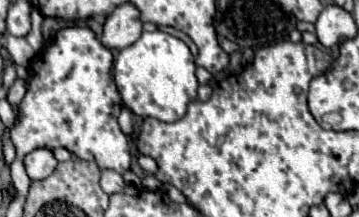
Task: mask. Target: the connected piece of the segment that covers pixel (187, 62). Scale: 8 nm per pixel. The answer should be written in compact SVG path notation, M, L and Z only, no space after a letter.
M144 31L134 45L118 53L114 61L114 81L124 105L132 113L158 121L178 121L186 115L188 103L196 99L198 79L194 69L194 55L182 39L162 31Z

